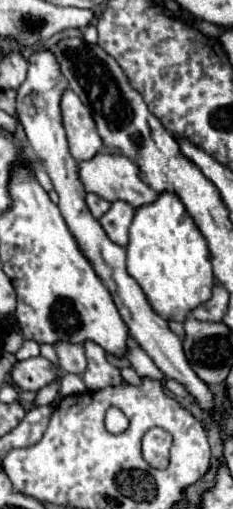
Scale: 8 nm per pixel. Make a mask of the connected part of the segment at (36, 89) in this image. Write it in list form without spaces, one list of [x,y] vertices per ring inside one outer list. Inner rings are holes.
[[[39,51],[39,53],[31,55],[27,79],[17,91],[17,117],[19,117],[19,121],[25,129],[29,149],[43,163],[43,169],[51,177],[53,189],[59,195],[57,207],[59,207],[59,211],[65,219],[65,225],[69,227],[71,235],[79,243],[79,249],[83,251],[83,255],[89,259],[89,263],[91,263],[93,271],[97,273],[97,277],[109,289],[109,293],[111,293],[111,297],[113,297],[113,301],[115,301],[127,329],[129,329],[129,335],[147,351],[147,355],[161,369],[161,373],[165,373],[165,377],[175,379],[175,381],[179,381],[187,387],[187,391],[197,399],[201,409],[213,409],[215,407],[213,393],[195,375],[195,371],[191,371],[191,367],[189,367],[189,363],[183,355],[181,339],[169,329],[167,321],[153,311],[153,307],[149,305],[147,295],[143,293],[139,283],[131,275],[127,275],[127,271],[125,271],[125,249],[115,245],[109,239],[109,235],[101,227],[99,219],[95,219],[91,215],[91,211],[85,203],[83,185],[79,183],[79,175],[75,175],[75,163],[77,161],[71,159],[71,155],[69,155],[67,137],[65,137],[65,129],[63,129],[63,123],[61,123],[59,101],[61,101],[61,93],[63,93],[65,87],[67,87],[67,81],[63,79],[63,75],[59,75],[59,65],[55,63],[55,57],[51,55],[51,51]]]

